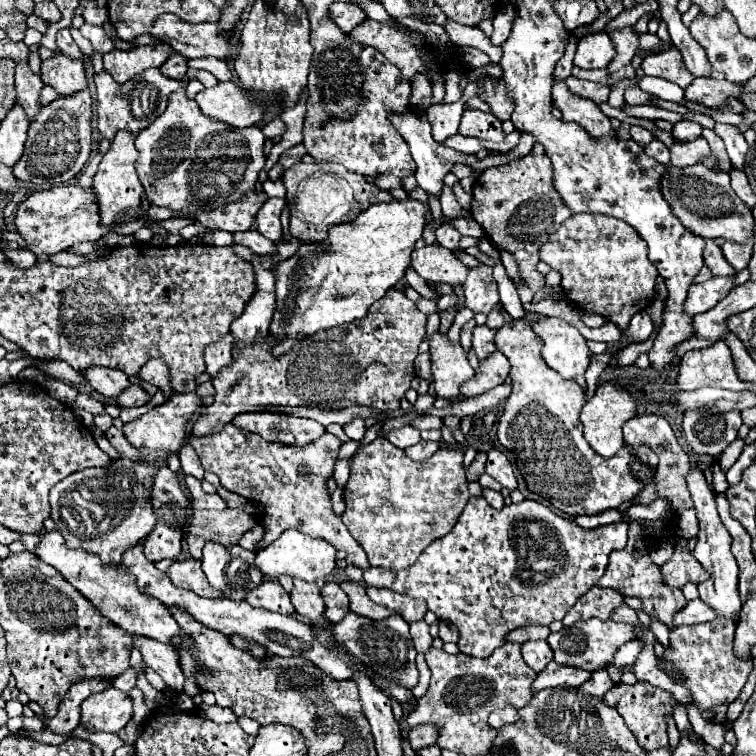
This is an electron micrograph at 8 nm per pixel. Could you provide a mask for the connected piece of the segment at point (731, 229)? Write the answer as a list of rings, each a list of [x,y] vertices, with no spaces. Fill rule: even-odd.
[[[670,165],[662,175],[660,191],[666,203],[672,207],[672,213],[694,235],[700,235],[704,239],[722,237],[726,241],[736,241],[736,243],[744,243],[754,235],[752,211],[732,191],[728,173],[714,171],[704,165],[690,165],[690,167]]]

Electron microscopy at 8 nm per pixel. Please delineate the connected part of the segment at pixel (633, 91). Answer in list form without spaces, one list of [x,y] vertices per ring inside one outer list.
[[[630,83],[626,87],[626,93],[624,93],[624,99],[626,99],[626,105],[652,105],[652,101],[656,99],[654,95],[642,91],[636,83]]]

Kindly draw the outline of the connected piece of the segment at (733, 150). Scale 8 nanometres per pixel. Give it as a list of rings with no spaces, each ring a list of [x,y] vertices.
[[[716,123],[716,135],[720,135],[722,137],[722,141],[726,143],[726,151],[728,151],[728,155],[730,155],[730,161],[732,161],[732,167],[734,169],[740,169],[742,171],[742,167],[744,167],[744,157],[746,157],[746,153],[748,153],[748,143],[746,143],[746,139],[744,139],[744,135],[736,129],[736,127],[732,127],[732,125],[722,125],[722,123]]]

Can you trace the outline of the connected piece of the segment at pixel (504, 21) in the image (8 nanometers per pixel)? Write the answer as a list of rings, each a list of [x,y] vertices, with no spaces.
[[[508,3],[508,5],[502,5],[498,15],[494,17],[494,33],[490,37],[490,41],[494,45],[500,45],[504,43],[504,39],[508,39],[508,31],[512,31],[512,15],[514,15],[514,7]]]

